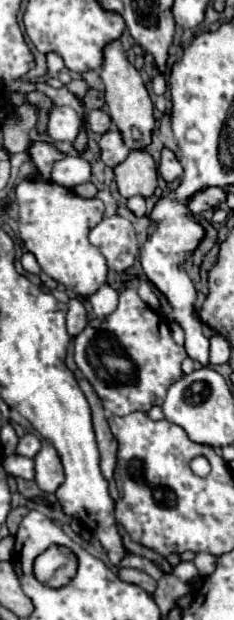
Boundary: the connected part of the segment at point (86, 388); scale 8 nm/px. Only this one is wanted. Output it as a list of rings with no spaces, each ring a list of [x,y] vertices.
[[[85,377],[79,379],[79,387],[85,393],[89,405],[91,405],[91,413],[93,413],[93,429],[95,429],[95,437],[97,437],[97,445],[99,445],[99,453],[101,453],[101,473],[103,477],[109,481],[113,477],[113,469],[115,469],[115,453],[117,453],[117,439],[109,433],[109,425],[105,419],[105,411],[101,405],[101,399],[97,397],[97,393],[93,391],[93,387],[89,385],[89,381]]]

